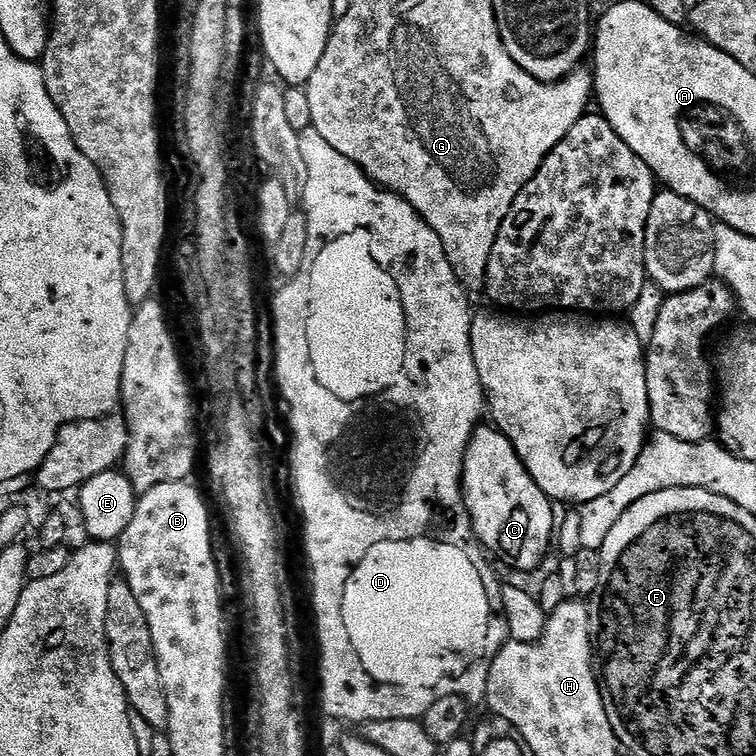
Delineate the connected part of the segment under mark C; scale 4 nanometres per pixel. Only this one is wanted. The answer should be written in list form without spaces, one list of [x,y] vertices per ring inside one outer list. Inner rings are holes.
[[[477,426],[472,431],[468,449],[464,455],[464,501],[470,514],[470,522],[477,540],[489,553],[497,552],[504,564],[520,572],[532,572],[544,560],[548,547],[553,547],[554,533],[558,528],[558,516],[552,513],[553,501],[538,487],[526,466],[518,458],[514,446],[495,426]]]

